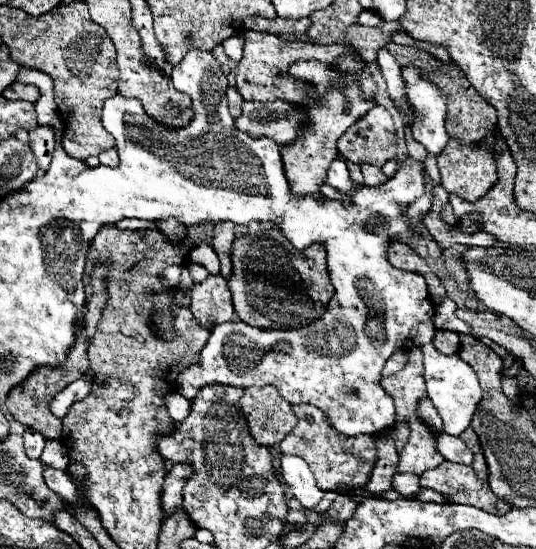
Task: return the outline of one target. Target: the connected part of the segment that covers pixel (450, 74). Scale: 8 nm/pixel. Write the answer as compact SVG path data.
M387 44L387 50L395 56L395 60L401 66L419 66L423 68L425 76L443 92L445 100L447 100L447 118L445 118L445 126L447 126L447 134L451 138L455 138L461 144L475 144L481 142L485 138L485 134L493 128L493 124L497 122L497 114L493 110L493 106L489 106L479 94L477 90L473 90L473 86L467 82L465 72L459 70L459 66L455 66L455 62L439 62L437 58L433 58L429 52L417 50L413 46L397 46L397 44Z

